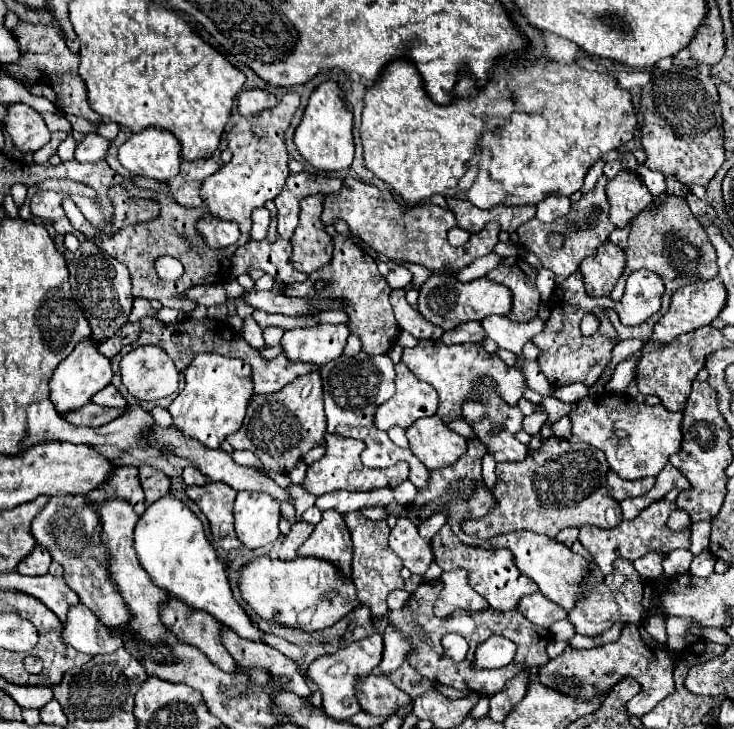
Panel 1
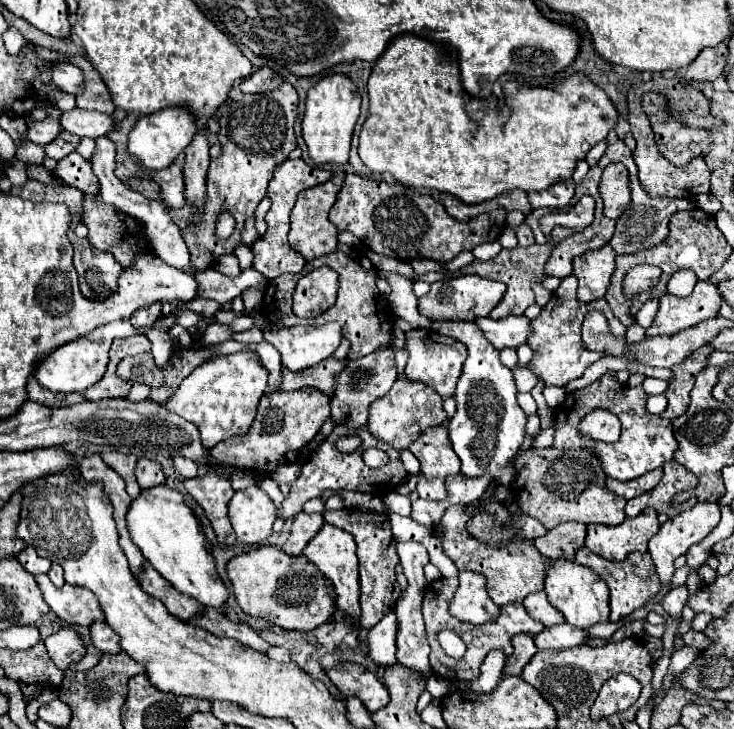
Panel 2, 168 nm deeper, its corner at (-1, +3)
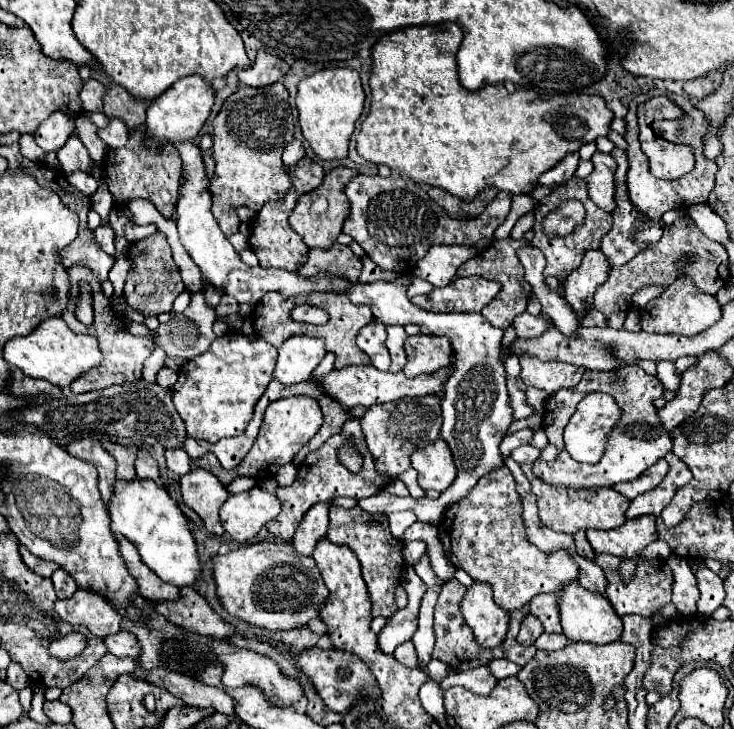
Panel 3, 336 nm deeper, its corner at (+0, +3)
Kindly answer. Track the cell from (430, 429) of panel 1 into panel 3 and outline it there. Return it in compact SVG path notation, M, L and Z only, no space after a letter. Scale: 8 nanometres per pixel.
M444 440L428 444L412 454L412 468L418 472L418 484L422 490L444 492L456 478L456 466L452 452Z

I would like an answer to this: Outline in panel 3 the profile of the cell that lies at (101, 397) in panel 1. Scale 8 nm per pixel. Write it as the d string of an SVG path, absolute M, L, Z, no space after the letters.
M72 266L66 270L68 276L70 276L70 300L74 302L74 298L78 296L78 282L80 280L88 280L90 286L92 286L92 306L94 306L94 318L96 318L96 324L94 326L84 326L80 324L72 312L62 312L62 318L66 320L66 324L74 330L74 332L86 332L86 334L92 334L98 338L98 344L100 344L100 352L104 356L104 360L100 362L100 366L80 374L72 384L70 384L70 390L74 394L82 394L82 392L90 392L90 390L102 390L102 388L108 388L108 386L114 386L114 384L124 384L124 382L132 382L132 380L140 380L142 378L142 364L144 360L152 354L154 350L154 342L150 338L136 338L128 332L128 322L114 316L114 310L110 306L110 302L106 300L106 296L102 294L102 288L100 288L100 282L96 280L96 276L86 268L86 266Z

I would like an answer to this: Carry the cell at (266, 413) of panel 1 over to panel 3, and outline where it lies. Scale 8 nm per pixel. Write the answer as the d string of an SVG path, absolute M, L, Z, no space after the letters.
M310 396L282 398L282 400L272 402L266 408L260 434L258 434L252 450L248 452L248 456L242 460L242 464L238 468L234 468L230 472L224 470L212 452L208 452L206 456L202 456L198 460L192 460L192 466L212 472L224 486L228 486L236 476L248 476L248 478L254 478L254 480L266 480L266 478L272 478L282 464L292 462L294 454L314 438L314 434L318 432L320 426L322 426L322 412L320 412L320 406L316 404L316 400L312 400Z

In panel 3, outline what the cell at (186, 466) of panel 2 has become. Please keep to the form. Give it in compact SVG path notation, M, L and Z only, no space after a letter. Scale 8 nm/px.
M176 448L176 450L166 450L164 452L164 456L166 456L166 464L168 464L168 468L172 470L172 472L176 472L178 476L182 476L182 474L186 474L192 466L190 466L190 456L182 450L182 448Z

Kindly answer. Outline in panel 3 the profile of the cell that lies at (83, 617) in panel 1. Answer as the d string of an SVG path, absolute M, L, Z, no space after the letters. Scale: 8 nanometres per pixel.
M118 632L118 634L106 636L104 644L106 644L108 652L118 658L132 658L132 660L140 658L140 644L138 644L136 636L130 632Z

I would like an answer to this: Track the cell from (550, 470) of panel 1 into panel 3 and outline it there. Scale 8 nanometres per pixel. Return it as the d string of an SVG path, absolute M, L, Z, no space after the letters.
M523 463L524 474L528 476L530 484L532 484L532 492L538 496L538 510L540 510L540 520L546 528L556 530L556 532L578 532L582 530L612 530L618 528L626 522L626 510L628 510L628 498L624 498L622 494L618 494L614 488L596 488L592 492L584 490L576 490L576 488L552 488L550 484L542 484L540 478L534 476L532 464Z

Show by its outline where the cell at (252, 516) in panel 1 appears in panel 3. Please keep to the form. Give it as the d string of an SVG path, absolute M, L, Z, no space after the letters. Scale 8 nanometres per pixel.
M258 486L240 494L230 494L220 508L224 530L240 544L250 542L258 530L278 514L280 500L274 494L260 490Z

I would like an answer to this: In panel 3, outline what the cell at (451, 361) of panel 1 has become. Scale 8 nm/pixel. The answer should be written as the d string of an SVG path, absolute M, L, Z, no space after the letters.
M408 336L404 342L406 352L406 376L420 376L420 372L436 372L452 360L452 346L446 336Z

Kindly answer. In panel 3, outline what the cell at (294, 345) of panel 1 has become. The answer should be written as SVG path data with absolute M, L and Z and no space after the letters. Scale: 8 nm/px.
M292 336L278 348L274 378L284 384L298 384L312 378L312 370L324 358L324 340L310 336Z

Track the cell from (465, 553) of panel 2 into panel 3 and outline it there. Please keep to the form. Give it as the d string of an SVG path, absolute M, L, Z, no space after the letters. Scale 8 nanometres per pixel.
M500 466L486 476L478 480L478 484L456 504L452 504L440 524L438 524L440 542L444 546L446 558L460 570L464 570L468 576L474 578L474 582L490 584L494 590L494 600L500 608L514 612L524 608L536 594L542 592L558 592L566 584L578 580L578 564L572 560L572 556L560 548L554 552L542 552L538 550L524 532L524 524L520 520L520 494L516 492L516 482L506 466Z

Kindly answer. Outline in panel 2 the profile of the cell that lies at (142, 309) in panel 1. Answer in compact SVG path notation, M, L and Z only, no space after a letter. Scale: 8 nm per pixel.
M115 320L101 328L95 328L89 336L81 340L73 340L73 344L67 344L65 348L59 348L59 352L53 352L49 360L43 360L35 372L35 378L41 386L45 386L51 392L79 392L83 394L85 388L99 382L105 374L107 362L109 362L109 346L115 338L125 338L125 334L137 334L129 320Z

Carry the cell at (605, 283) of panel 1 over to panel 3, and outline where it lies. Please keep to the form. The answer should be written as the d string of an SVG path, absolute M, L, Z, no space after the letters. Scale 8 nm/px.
M600 250L586 252L580 268L576 268L564 282L564 298L572 306L572 310L578 314L588 312L592 308L592 296L594 296L596 288L600 284L604 284L606 278L608 278L608 260L604 260L604 252L600 252Z

